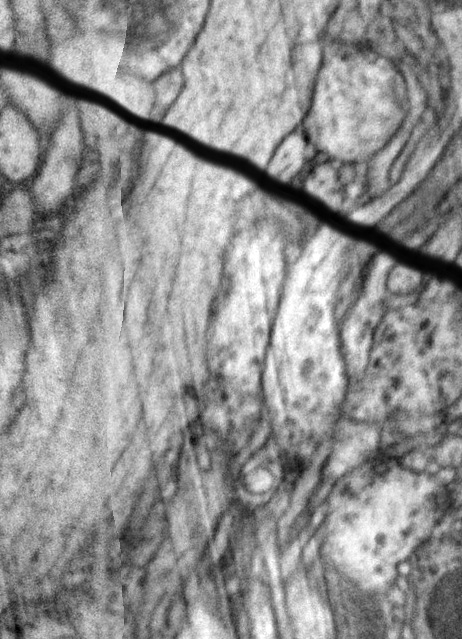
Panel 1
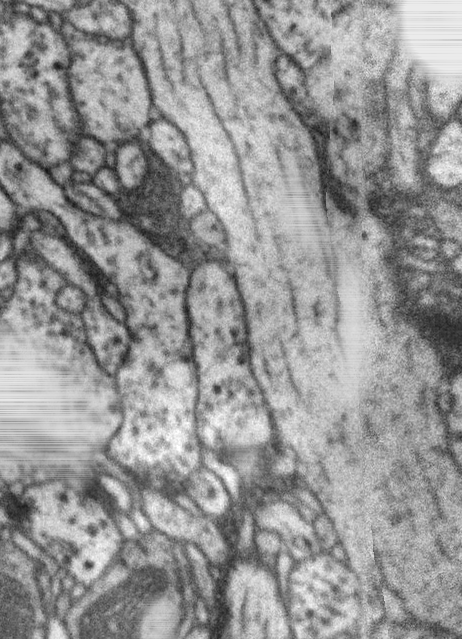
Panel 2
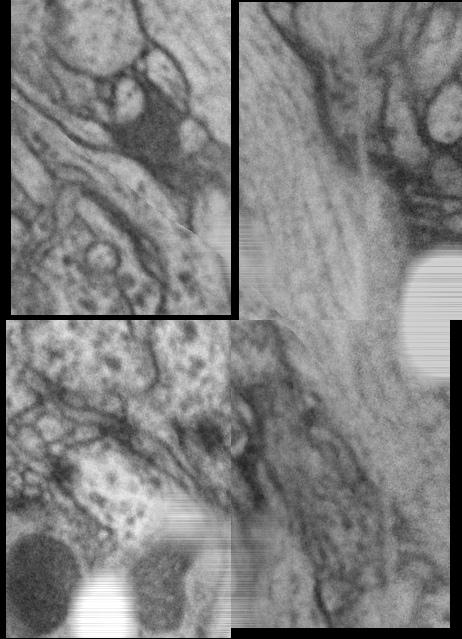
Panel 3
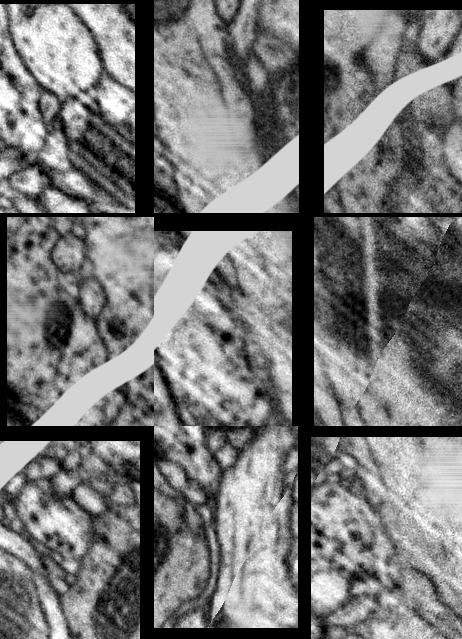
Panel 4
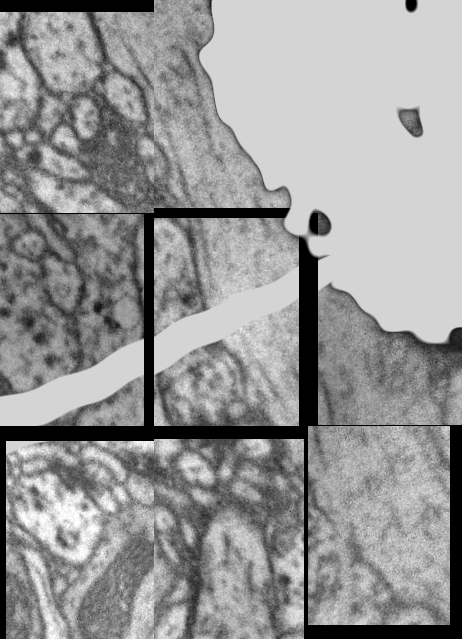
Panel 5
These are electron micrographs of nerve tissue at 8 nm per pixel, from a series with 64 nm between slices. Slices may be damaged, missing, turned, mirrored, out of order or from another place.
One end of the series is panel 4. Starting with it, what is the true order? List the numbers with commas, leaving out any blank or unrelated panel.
4, 5, 2, 3, 1

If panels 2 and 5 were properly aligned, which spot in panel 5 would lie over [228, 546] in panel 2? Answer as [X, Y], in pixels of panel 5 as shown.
[210, 519]

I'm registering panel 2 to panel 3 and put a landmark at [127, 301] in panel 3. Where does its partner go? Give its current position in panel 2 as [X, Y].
[92, 348]

